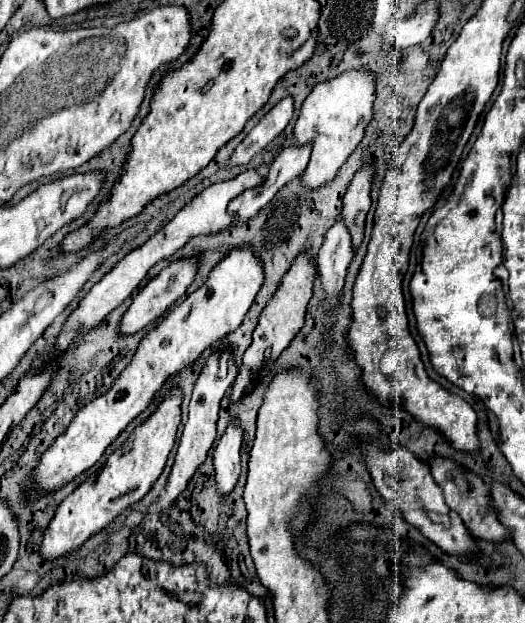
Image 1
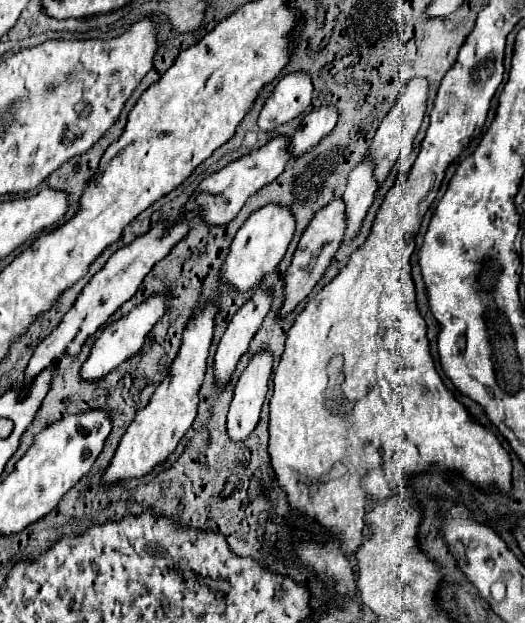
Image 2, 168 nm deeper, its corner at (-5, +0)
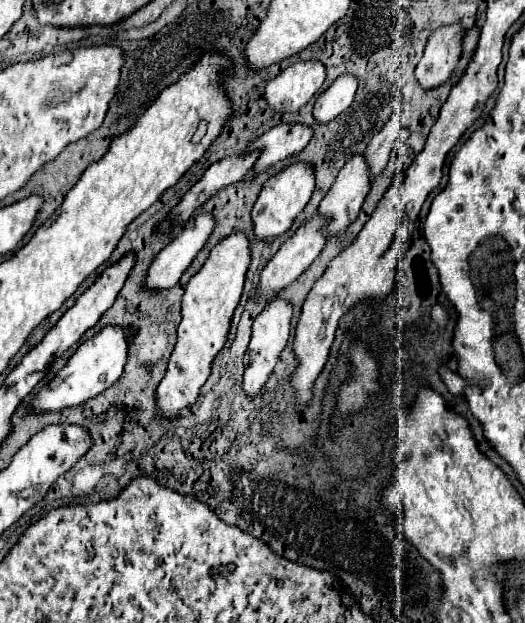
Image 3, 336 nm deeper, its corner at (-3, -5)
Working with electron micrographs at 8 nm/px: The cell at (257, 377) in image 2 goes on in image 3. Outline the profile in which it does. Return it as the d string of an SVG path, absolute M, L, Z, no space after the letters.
M276 296L272 302L266 304L266 308L256 316L254 324L252 324L252 340L250 340L250 346L244 354L244 366L246 366L246 372L244 372L244 390L250 394L250 398L258 396L264 382L268 380L270 372L274 370L276 362L278 362L278 356L282 352L282 348L286 346L288 338L290 338L290 322L292 322L292 302Z

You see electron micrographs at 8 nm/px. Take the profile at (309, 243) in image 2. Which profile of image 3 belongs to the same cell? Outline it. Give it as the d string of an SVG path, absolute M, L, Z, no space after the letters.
M354 154L340 170L336 182L332 184L330 192L326 194L326 198L320 202L320 212L328 214L332 218L332 222L328 222L328 236L334 234L342 234L358 216L364 198L370 192L370 174L368 174L368 162L364 158L364 154Z

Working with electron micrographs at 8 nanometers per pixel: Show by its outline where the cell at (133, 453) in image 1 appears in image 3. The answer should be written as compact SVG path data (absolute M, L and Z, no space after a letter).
M240 230L224 238L224 242L218 242L212 248L206 264L198 270L198 274L190 278L182 296L182 322L178 326L178 342L170 356L168 372L156 392L156 404L162 416L178 416L182 408L196 402L202 384L210 376L216 354L226 344L232 314L240 302L250 260L250 240L246 232Z

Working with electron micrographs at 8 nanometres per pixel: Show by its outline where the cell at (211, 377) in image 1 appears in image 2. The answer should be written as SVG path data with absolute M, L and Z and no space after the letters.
M256 289L252 299L232 317L226 333L222 335L216 355L214 355L214 385L216 393L222 391L240 361L240 357L248 351L248 345L258 331L262 319L270 309L270 295L268 289Z

